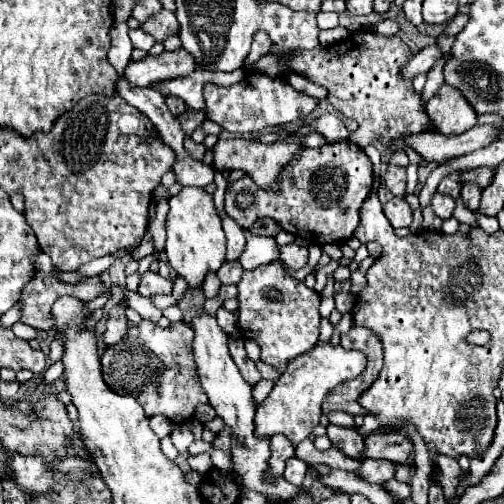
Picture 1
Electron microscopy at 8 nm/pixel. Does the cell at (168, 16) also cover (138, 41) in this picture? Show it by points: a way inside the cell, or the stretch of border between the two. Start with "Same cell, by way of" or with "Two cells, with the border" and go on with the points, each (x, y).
Two cells, with the border (140, 28), (142, 28), (147, 34), (152, 35), (152, 37), (154, 37), (154, 39), (156, 39), (157, 42)

